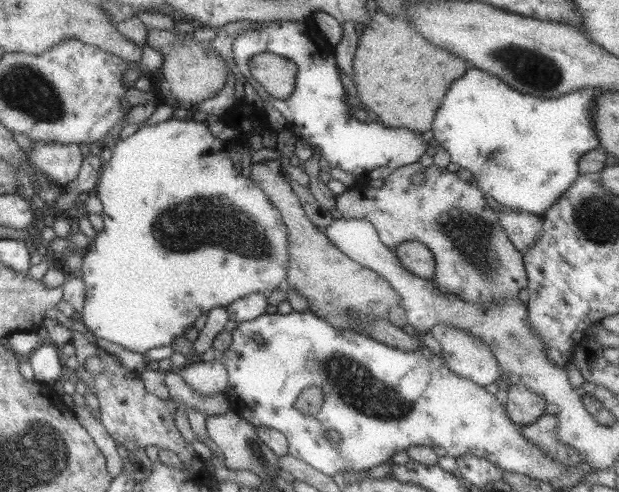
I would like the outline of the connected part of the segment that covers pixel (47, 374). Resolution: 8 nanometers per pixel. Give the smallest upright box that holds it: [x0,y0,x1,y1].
[25,342,62,385]

